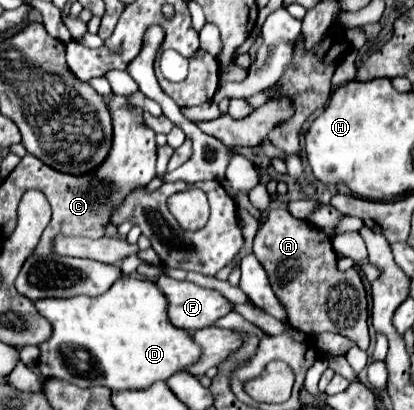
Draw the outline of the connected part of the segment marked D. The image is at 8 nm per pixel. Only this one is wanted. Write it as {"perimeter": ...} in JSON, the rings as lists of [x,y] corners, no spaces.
{"perimeter":[[[122,277],[100,297],[70,297],[70,299],[40,299],[34,303],[38,313],[52,323],[52,337],[40,345],[40,373],[70,381],[78,387],[102,385],[110,391],[148,389],[156,381],[168,381],[174,373],[186,371],[200,359],[200,347],[192,341],[190,331],[176,329],[168,321],[168,299],[152,279]]]}

